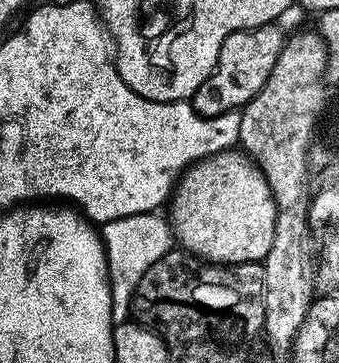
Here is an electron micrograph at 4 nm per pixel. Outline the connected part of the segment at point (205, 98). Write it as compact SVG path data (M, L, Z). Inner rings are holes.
M274 23L254 29L240 29L223 39L213 74L191 99L193 109L200 117L218 117L240 110L260 91L263 83L267 83L267 75L271 75L271 67L275 67L275 59L279 59L279 51L283 51L287 40L287 33L279 26Z

